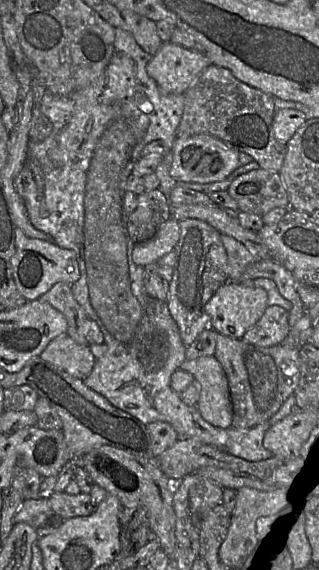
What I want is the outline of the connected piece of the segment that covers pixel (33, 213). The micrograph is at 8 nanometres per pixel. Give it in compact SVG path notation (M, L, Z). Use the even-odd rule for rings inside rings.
M115 28L115 43L114 43L114 53L106 68L102 71L102 73L91 81L87 86L75 90L71 94L67 96L58 96L50 91L46 90L44 96L41 99L40 109L41 112L51 121L53 124L53 130L50 135L44 139L43 141L29 141L27 148L27 165L32 171L34 175L34 180L37 185L37 191L33 198L29 198L25 201L28 217L30 219L31 224L42 232L47 233L51 236L52 240L56 245L61 248L70 249L74 251L77 255L79 270L80 270L80 278L77 282L72 285L72 293L75 300L84 308L85 312L89 316L89 318L95 321L103 335L104 335L104 343L107 345L108 349L106 353L95 360L94 367L90 373L90 375L84 380L85 385L97 393L104 396L113 406L129 413L130 415L139 419L142 423L148 425L149 423L156 421L163 421L169 423L177 432L179 438L188 439L188 438L196 438L202 441L205 444L212 445L219 450L226 452L230 455L243 458L248 461L260 461L263 459L267 459L271 457L273 454L267 450L263 446L263 437L265 432L275 424L280 421L287 415L291 413L293 407L296 403L296 398L294 395L288 397L280 409L273 414L267 421L258 424L252 428L235 428L230 426L228 428L219 428L216 427L209 422L207 422L196 406L189 406L185 404L180 394L174 391L170 386L171 376L172 374L180 369L180 365L186 360L185 351L186 346L182 342L178 325L176 321L172 318L167 301L163 302L153 297L150 297L144 287L144 275L145 268L143 266L137 265L133 260L133 246L136 244L130 237L127 230L127 217L128 214L124 211L124 195L126 191L126 182L128 177L131 175L135 163L142 157L143 148L154 140L161 140L166 147L173 146L173 142L176 139L176 131L181 121L181 117L184 110L184 100L185 93L182 94L164 94L160 91L156 81L151 78L146 70L146 66L148 62L152 59L152 55L144 51L141 46L136 42L133 35L130 32L127 32L121 28ZM153 333L163 333L167 337L167 342L169 346L169 356L165 362L165 364L158 370L153 372L148 372L144 369L143 365L140 362L140 353L144 351L144 347L146 346L146 340Z

